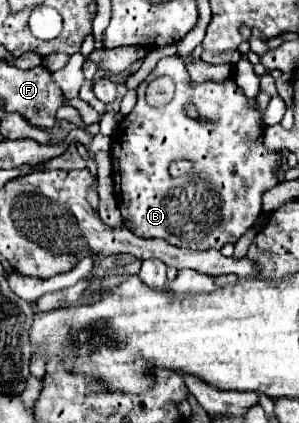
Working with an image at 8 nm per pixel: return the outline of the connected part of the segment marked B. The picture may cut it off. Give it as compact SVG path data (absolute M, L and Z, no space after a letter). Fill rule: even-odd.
M180 56L162 58L150 76L136 88L138 102L134 110L124 116L112 134L112 162L114 162L114 192L118 198L118 208L122 212L124 226L142 238L162 238L174 246L186 246L192 250L216 248L220 250L226 242L234 244L260 216L262 194L278 184L272 170L280 164L280 152L266 150L262 142L260 114L256 110L256 100L242 94L232 78L226 82L204 82L192 84L190 74ZM170 76L176 84L176 96L162 108L152 108L144 100L146 86L160 78ZM194 104L198 116L210 120L210 124L200 124L186 114L186 106ZM176 160L192 160L194 170L180 178L168 174L168 166Z

